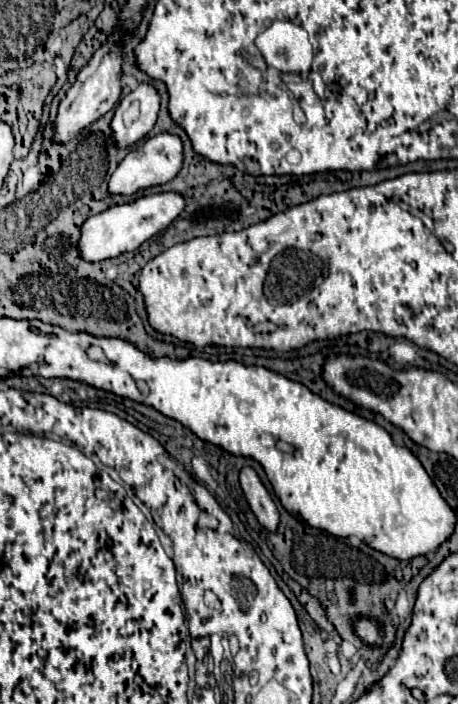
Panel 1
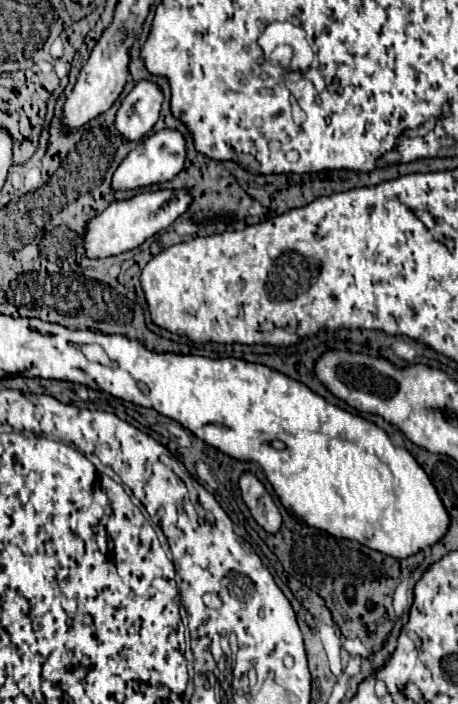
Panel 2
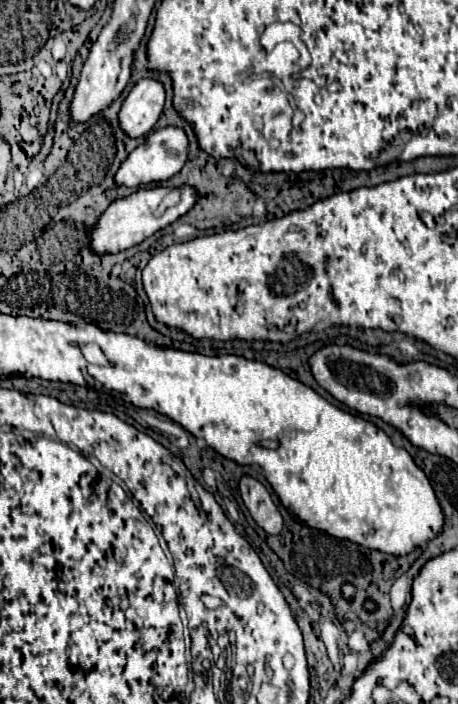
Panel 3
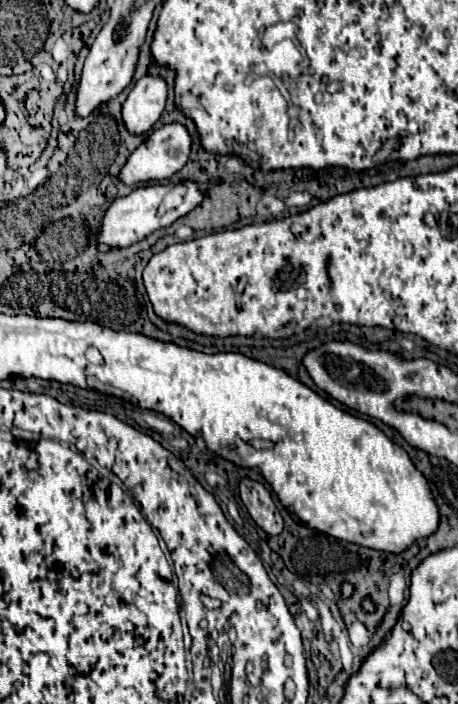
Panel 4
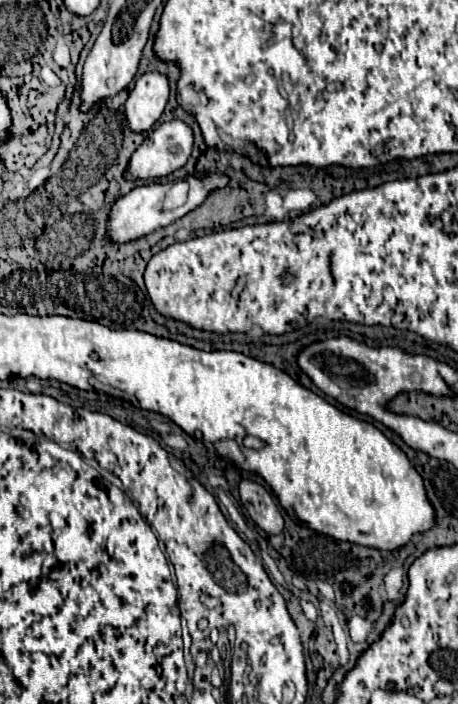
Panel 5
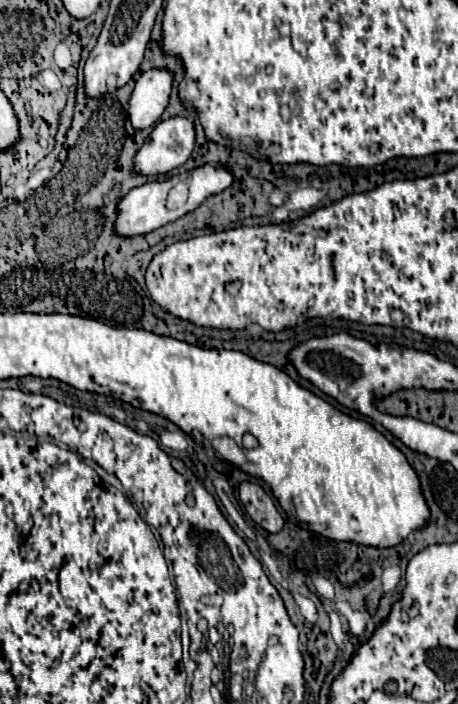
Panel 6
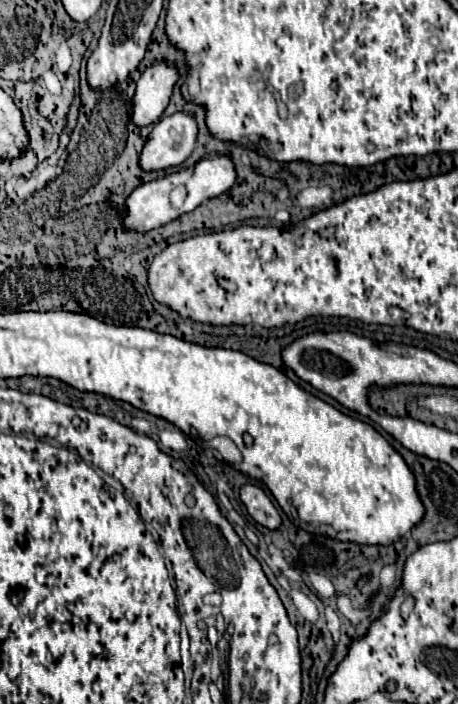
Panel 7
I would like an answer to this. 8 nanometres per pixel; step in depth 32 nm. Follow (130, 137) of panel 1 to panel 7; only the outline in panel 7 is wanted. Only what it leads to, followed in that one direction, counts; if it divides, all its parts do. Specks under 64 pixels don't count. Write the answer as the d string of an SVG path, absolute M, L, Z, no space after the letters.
M158 64L142 72L132 100L132 122L136 126L148 126L160 120L170 102L176 80L178 70L170 64Z

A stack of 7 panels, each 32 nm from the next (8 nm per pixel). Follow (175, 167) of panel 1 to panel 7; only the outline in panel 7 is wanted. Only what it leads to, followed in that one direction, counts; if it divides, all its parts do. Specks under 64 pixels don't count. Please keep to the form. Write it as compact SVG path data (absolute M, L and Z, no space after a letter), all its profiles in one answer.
M186 112L162 118L150 132L138 162L144 172L158 172L180 166L194 150L198 126Z

